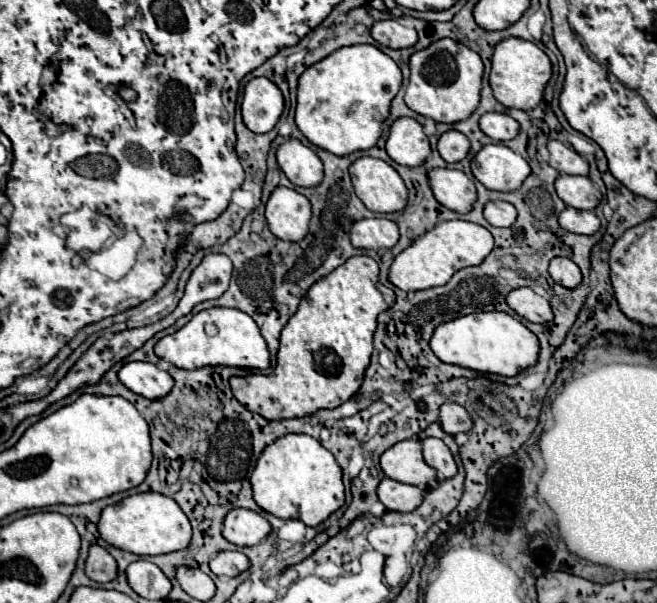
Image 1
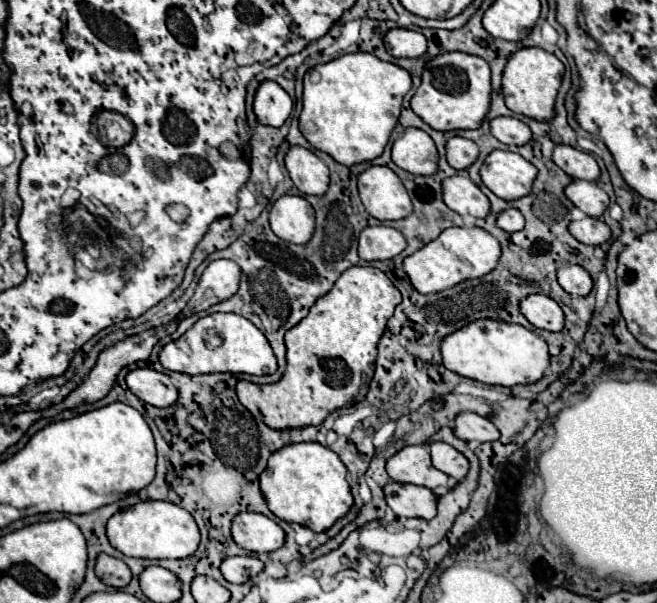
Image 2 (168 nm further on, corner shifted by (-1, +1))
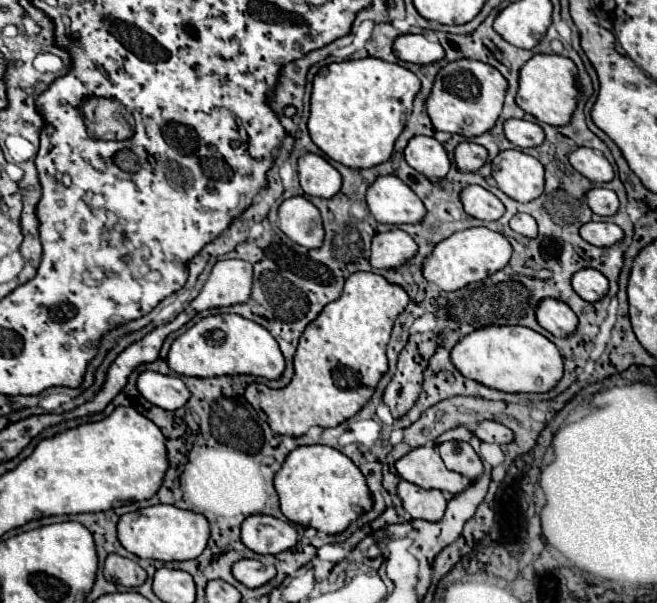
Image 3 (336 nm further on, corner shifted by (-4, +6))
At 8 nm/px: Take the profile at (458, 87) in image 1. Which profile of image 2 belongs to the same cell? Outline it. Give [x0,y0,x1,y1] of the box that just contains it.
[410,51,490,131]

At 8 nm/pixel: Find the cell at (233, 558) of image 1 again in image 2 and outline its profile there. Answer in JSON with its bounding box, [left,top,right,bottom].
[220,555,264,583]

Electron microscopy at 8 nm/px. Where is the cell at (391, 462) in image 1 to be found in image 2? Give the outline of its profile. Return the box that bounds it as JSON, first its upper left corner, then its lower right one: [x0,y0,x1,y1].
[386,445,448,489]

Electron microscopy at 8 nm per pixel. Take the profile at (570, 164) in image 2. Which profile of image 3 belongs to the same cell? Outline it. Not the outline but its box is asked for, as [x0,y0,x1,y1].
[569,148,615,182]

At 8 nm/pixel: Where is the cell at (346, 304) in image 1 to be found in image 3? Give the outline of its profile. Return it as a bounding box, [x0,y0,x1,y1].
[245,272,409,436]

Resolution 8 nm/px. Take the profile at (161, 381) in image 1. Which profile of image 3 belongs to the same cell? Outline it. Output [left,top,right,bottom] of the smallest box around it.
[137,372,191,410]

